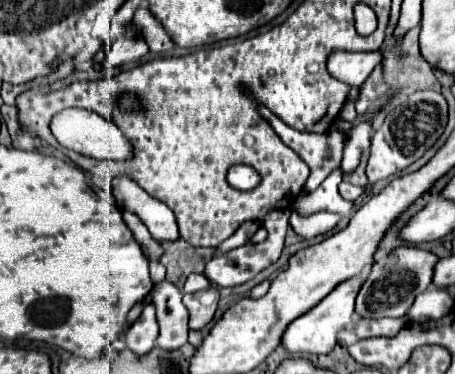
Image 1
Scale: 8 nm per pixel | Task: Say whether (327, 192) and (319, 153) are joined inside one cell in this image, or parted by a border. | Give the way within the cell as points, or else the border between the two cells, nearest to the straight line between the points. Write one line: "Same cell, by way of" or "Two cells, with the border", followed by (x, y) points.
Two cells, with the border (308, 193), (314, 192), (325, 181), (325, 178), (331, 175), (331, 172), (334, 172), (338, 169), (342, 169)

